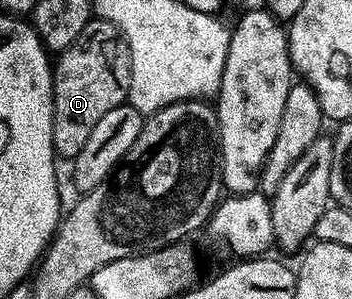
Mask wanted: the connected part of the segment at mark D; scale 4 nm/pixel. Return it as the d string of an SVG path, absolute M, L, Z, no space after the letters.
M90 19L79 38L56 57L51 72L51 148L58 157L76 158L107 110L126 103L131 87L129 43L110 20Z

